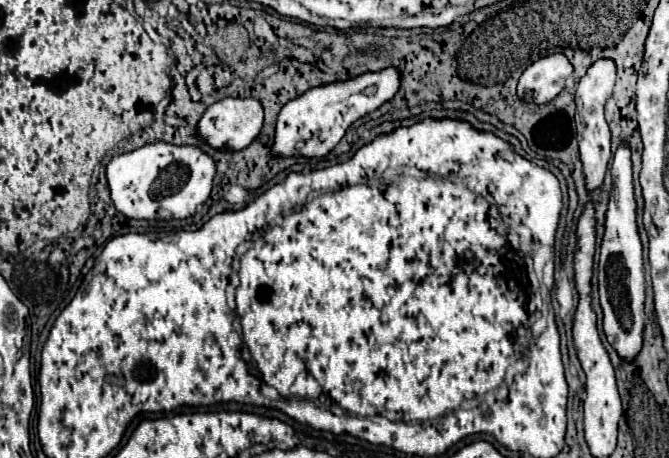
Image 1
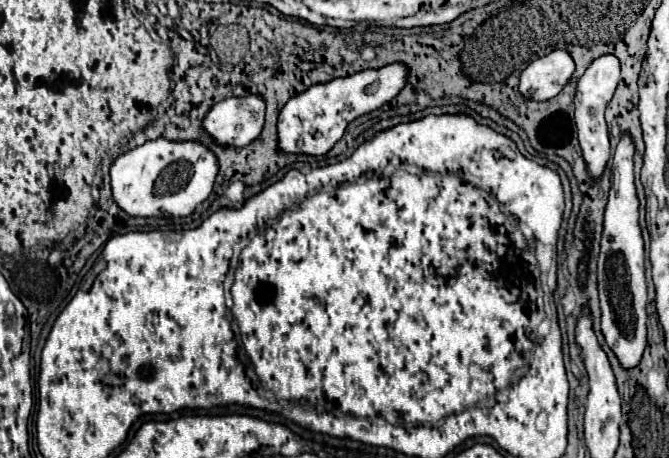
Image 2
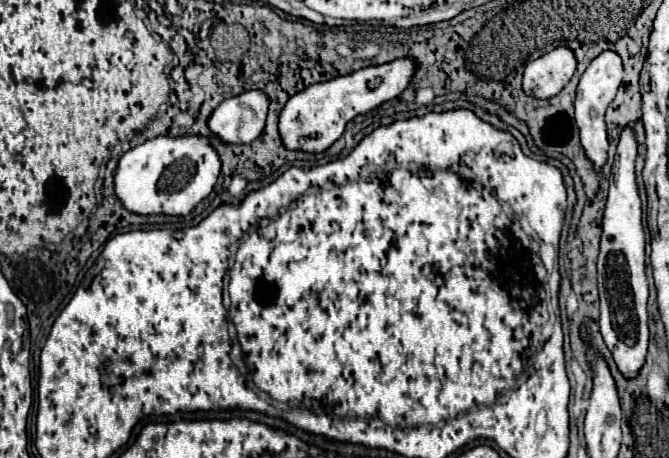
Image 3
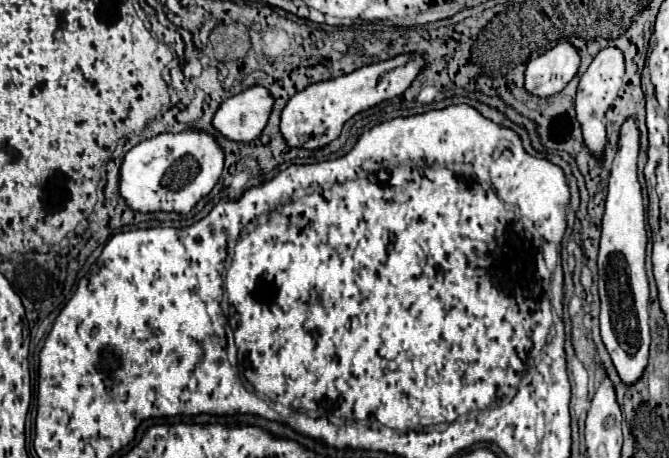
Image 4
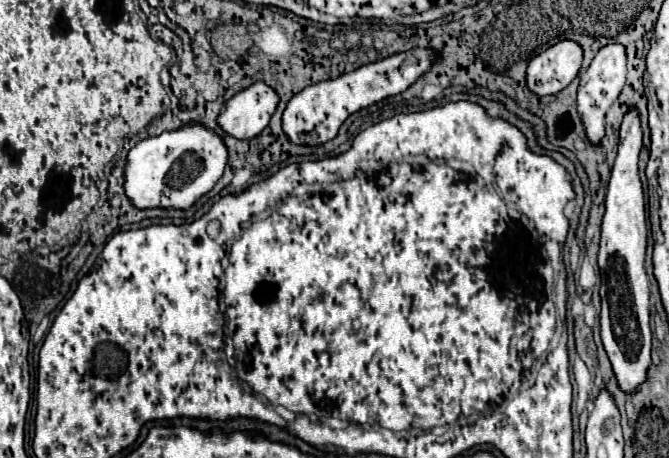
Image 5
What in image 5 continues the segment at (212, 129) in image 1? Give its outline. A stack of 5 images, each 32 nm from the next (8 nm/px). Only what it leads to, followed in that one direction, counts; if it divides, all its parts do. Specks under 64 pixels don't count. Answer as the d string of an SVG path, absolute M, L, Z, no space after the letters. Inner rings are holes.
M258 82L226 100L216 122L226 134L238 140L252 140L268 126L276 104L276 92Z

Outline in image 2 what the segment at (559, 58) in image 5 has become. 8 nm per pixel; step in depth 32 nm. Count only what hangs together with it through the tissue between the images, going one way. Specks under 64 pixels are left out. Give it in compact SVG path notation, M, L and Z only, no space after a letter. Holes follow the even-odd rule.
M550 52L534 60L520 76L518 90L526 100L546 102L560 94L574 72L572 58L568 52Z

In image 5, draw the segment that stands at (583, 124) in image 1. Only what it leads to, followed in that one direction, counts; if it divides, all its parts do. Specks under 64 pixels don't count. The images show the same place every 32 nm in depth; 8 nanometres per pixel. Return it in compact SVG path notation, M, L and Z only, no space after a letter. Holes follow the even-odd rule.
M608 44L604 48L600 48L600 52L594 56L592 64L588 66L588 70L580 76L580 86L578 86L578 114L580 120L584 124L586 130L586 138L590 144L600 146L602 138L604 138L604 116L606 110L614 104L614 100L618 98L622 86L626 80L626 52L624 48L620 48L620 44Z

